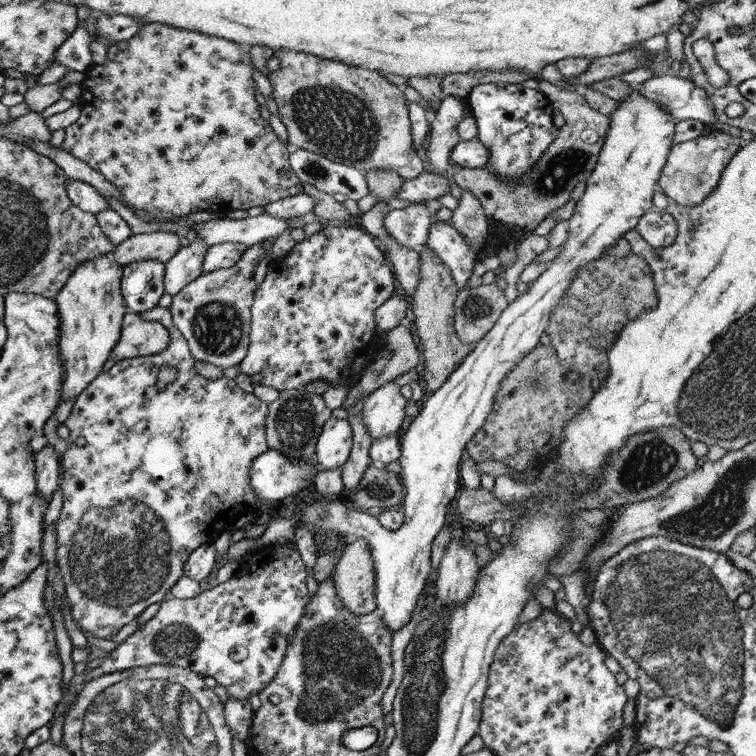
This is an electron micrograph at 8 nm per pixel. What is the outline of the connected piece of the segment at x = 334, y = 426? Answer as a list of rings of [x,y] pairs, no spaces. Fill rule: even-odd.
[[[329,417],[319,433],[314,462],[317,471],[340,468],[352,445],[352,430],[345,419]]]

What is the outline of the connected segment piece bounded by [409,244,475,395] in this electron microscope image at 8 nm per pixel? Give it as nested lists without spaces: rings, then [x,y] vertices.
[[[423,244],[419,251],[418,285],[411,296],[409,308],[413,312],[413,326],[419,338],[421,363],[419,376],[426,386],[426,395],[441,386],[442,382],[462,361],[462,358],[475,346],[464,345],[458,338],[453,326],[454,300],[458,288],[447,268],[439,257]]]

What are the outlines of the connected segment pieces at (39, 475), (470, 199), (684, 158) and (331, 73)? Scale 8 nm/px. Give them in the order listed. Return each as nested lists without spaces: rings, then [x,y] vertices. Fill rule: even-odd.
[[[49,444],[34,453],[34,477],[36,491],[49,502],[60,478],[59,455]]]
[[[463,191],[461,198],[452,212],[450,225],[466,240],[473,252],[482,248],[488,233],[488,224],[481,205],[470,192]]]
[[[713,128],[708,134],[672,144],[656,182],[657,189],[678,205],[697,206],[717,186],[721,172],[740,149],[738,142],[737,137]]]
[[[277,51],[273,52],[278,58],[279,68],[275,72],[270,72],[267,76],[273,93],[272,99],[275,101],[278,110],[278,117],[286,128],[287,144],[291,149],[305,149],[312,153],[327,157],[327,160],[334,163],[341,163],[345,166],[352,166],[359,170],[359,172],[374,171],[393,171],[396,172],[403,181],[414,179],[419,173],[425,170],[424,163],[421,158],[415,154],[415,149],[412,147],[412,140],[410,137],[410,120],[408,119],[408,104],[403,97],[403,90],[397,88],[393,83],[390,83],[383,74],[369,69],[362,69],[361,67],[352,67],[339,61],[332,61],[329,59],[322,59],[307,53],[295,51]]]

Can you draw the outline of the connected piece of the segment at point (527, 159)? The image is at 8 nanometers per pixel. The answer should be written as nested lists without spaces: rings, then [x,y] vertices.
[[[483,83],[465,98],[476,122],[477,140],[488,153],[487,167],[502,181],[516,181],[532,169],[543,151],[556,139],[558,128],[551,121],[551,103],[539,90],[512,83]]]

